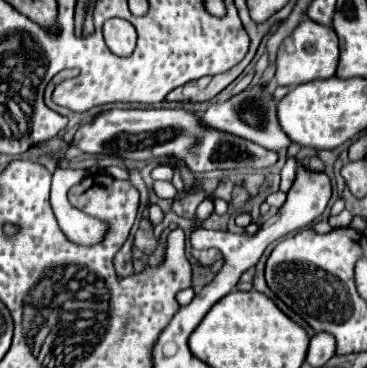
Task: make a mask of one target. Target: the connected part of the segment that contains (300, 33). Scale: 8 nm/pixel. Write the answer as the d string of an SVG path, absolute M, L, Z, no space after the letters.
M304 18L294 32L284 40L276 54L276 86L298 86L302 82L332 78L338 66L338 36L334 28L322 26L310 18Z

